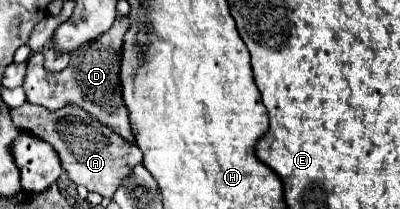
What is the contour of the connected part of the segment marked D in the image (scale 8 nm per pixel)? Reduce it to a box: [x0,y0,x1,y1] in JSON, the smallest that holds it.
[22,16,134,142]

